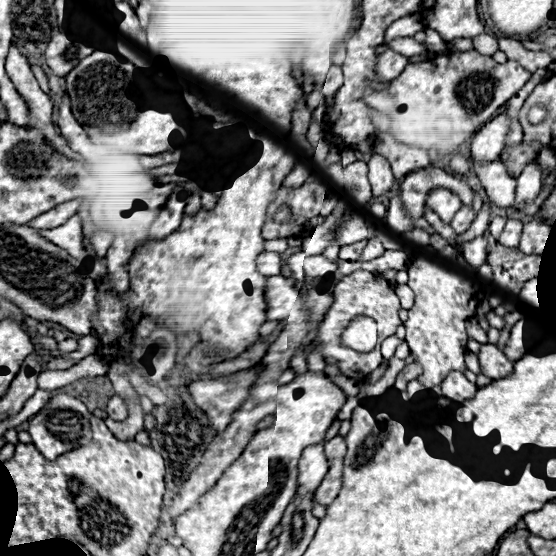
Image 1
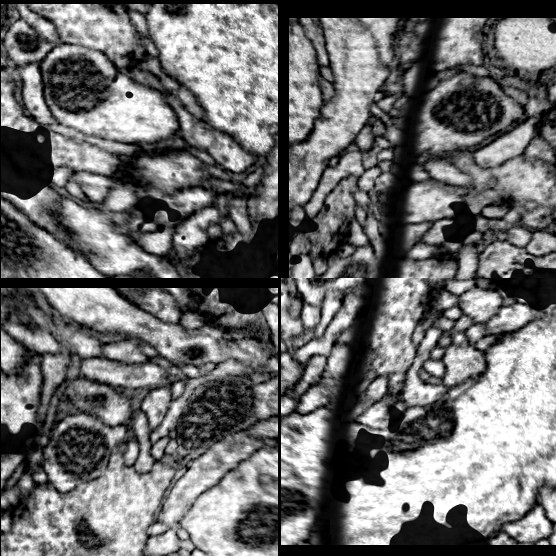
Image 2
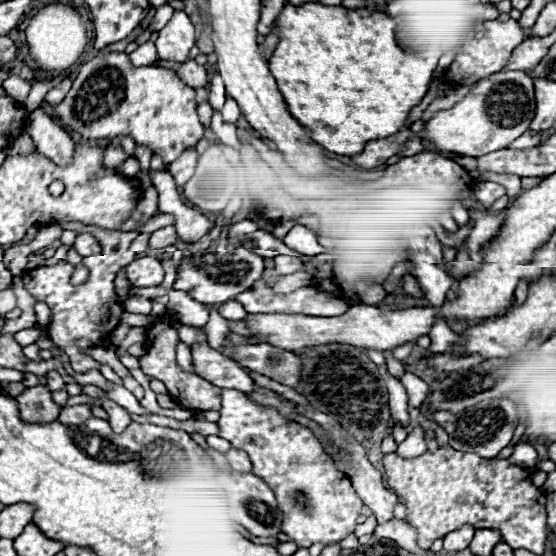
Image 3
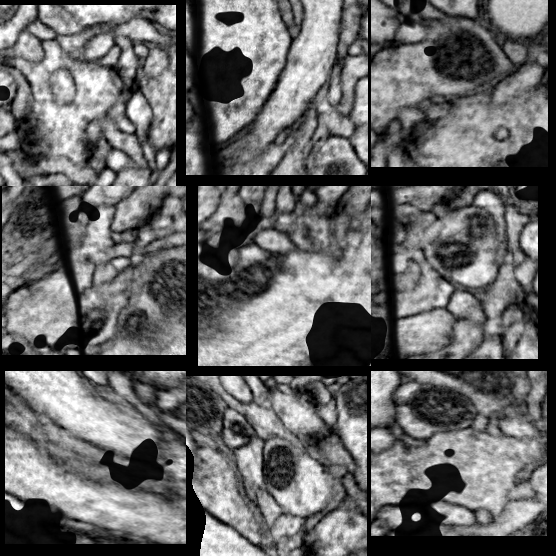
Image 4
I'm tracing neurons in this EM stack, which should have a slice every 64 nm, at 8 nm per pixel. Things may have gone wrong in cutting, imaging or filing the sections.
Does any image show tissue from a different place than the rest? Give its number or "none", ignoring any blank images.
none

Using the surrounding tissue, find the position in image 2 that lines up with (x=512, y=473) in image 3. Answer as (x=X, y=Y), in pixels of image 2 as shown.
(x=34, y=512)

